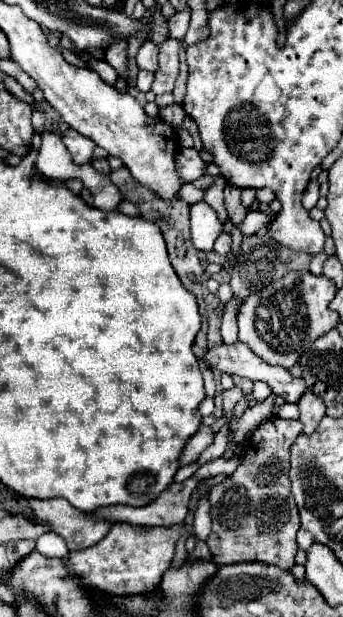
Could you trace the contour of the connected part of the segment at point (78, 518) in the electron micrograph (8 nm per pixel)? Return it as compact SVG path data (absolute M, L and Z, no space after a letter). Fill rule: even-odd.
M28 499L28 505L38 521L48 521L52 531L62 535L68 543L68 549L90 547L108 533L108 521L96 521L90 513L74 509L66 499ZM76 535L82 535L82 541L76 543Z

